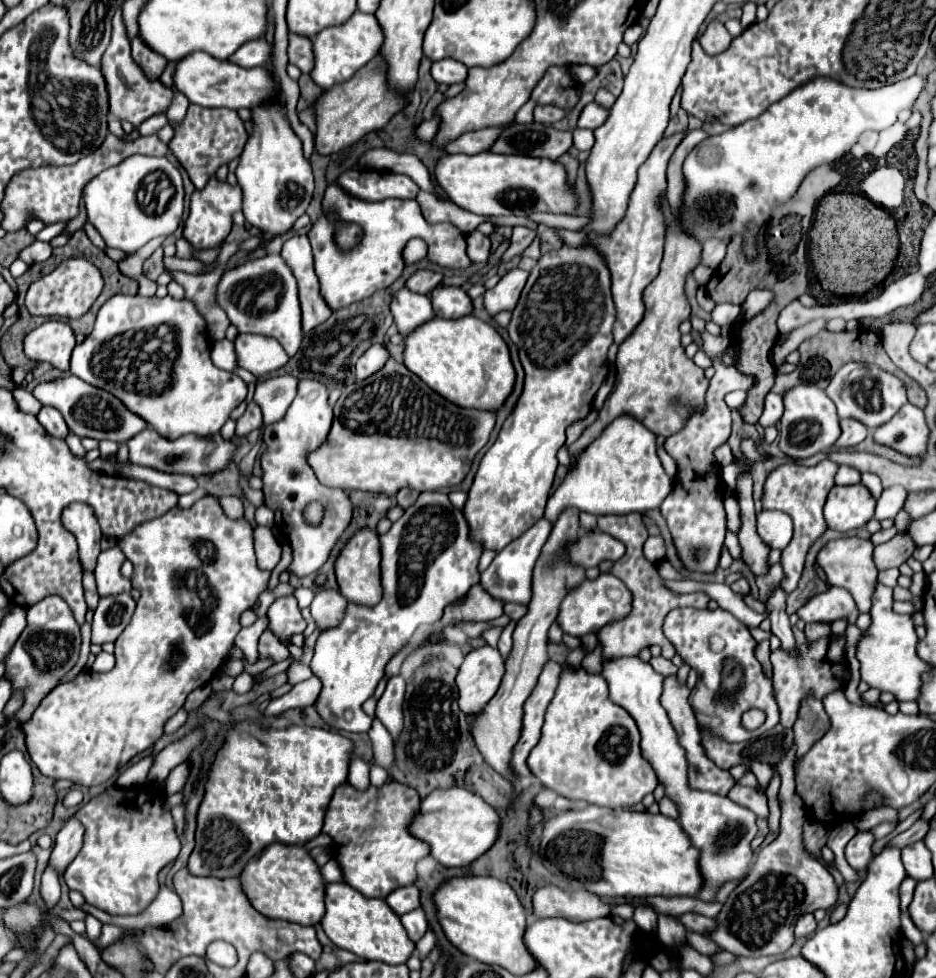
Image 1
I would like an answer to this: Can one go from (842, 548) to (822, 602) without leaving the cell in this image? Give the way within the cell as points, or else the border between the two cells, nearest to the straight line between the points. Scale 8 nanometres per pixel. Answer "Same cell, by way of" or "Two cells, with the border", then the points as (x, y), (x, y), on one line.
Two cells, with the border (829, 585), (833, 587), (844, 587), (845, 589), (847, 589), (847, 591), (851, 593), (856, 603), (857, 609), (860, 613)

